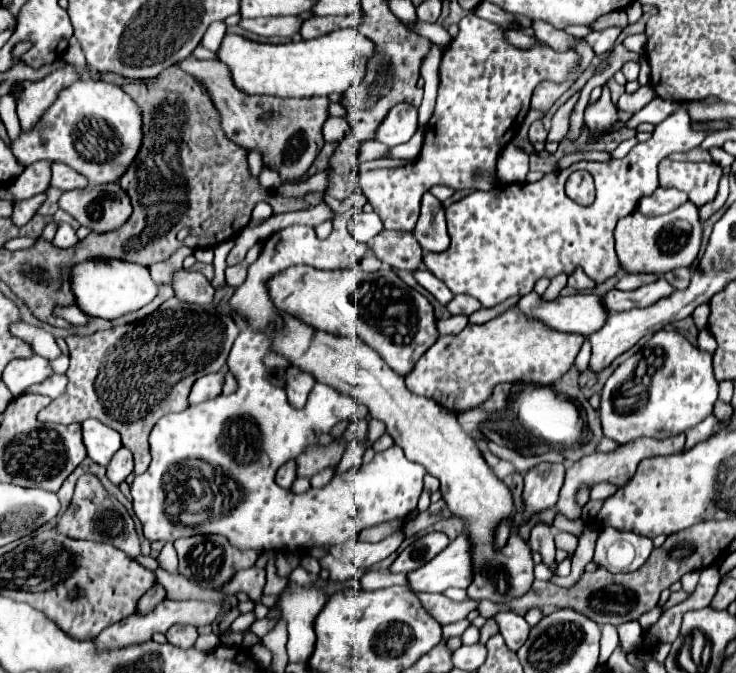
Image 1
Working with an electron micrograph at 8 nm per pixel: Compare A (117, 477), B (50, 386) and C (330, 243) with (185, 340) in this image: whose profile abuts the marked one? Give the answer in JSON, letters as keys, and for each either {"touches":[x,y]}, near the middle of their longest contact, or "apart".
{"A":{"touches":[132,455]},"B":{"touches":[66,388]},"C":{"touches":[229,313]}}

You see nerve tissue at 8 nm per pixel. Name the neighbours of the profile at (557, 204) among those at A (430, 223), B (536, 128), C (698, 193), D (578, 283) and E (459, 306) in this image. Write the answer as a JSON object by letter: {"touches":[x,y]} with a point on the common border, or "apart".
{"A":{"touches":[448,235]},"B":"apart","C":{"touches":[657,168]},"D":{"touches":[584,273]},"E":{"touches":[472,297]}}

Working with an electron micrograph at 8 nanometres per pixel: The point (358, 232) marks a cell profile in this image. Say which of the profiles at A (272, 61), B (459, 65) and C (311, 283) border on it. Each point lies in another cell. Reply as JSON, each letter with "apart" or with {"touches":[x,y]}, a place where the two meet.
{"A":"apart","B":{"touches":[379,218]},"C":"apart"}

